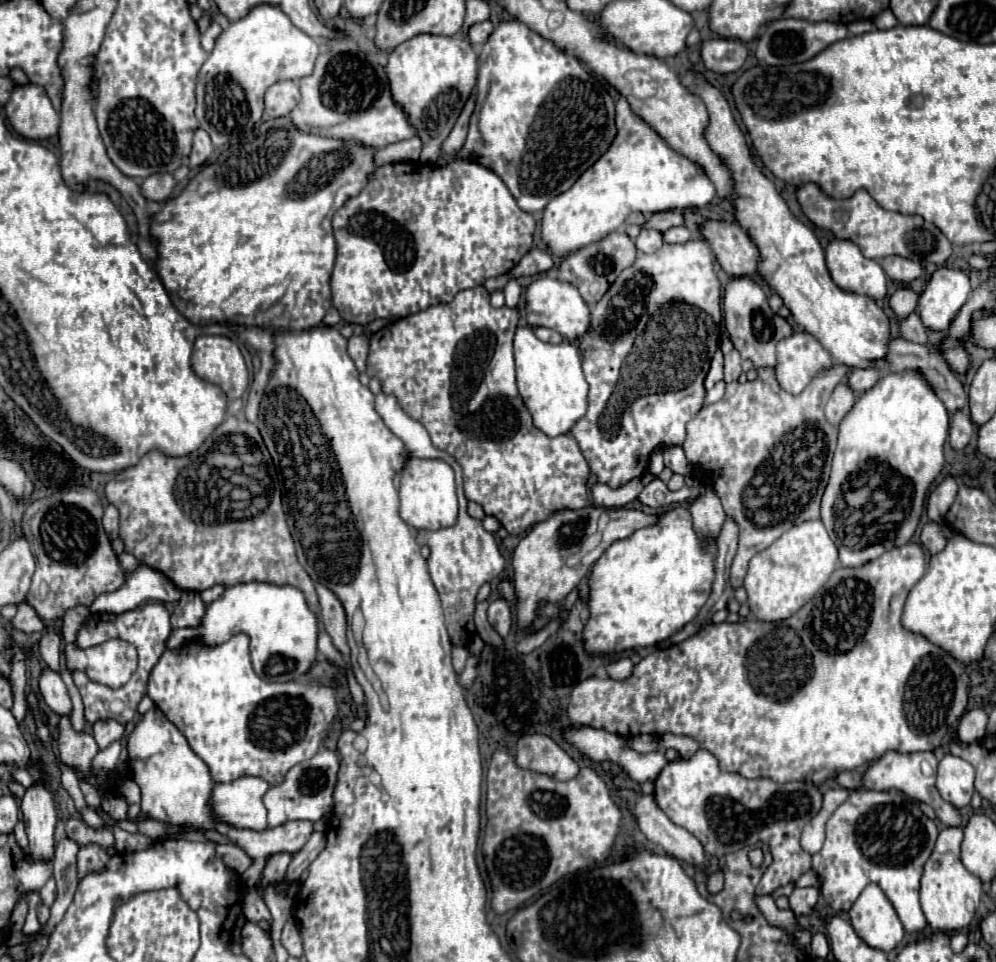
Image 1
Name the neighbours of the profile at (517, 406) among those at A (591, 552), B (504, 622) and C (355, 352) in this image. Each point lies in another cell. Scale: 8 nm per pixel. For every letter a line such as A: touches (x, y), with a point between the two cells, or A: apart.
A: touches (550, 514)
B: apart
C: touches (367, 355)

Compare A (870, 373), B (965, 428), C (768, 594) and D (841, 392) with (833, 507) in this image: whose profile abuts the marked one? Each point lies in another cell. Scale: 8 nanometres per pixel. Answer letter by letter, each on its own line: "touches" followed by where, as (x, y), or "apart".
A: touches (872, 385)
B: touches (949, 426)
C: touches (831, 539)
D: touches (848, 410)

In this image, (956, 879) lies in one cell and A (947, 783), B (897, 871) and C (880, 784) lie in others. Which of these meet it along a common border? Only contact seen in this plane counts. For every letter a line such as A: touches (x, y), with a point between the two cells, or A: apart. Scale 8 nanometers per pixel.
A: apart
B: touches (921, 876)
C: touches (951, 826)

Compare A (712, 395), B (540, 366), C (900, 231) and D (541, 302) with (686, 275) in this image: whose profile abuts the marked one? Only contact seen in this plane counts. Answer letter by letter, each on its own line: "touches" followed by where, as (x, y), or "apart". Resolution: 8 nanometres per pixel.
A: touches (704, 399)
B: touches (588, 391)
C: apart
D: touches (589, 325)

